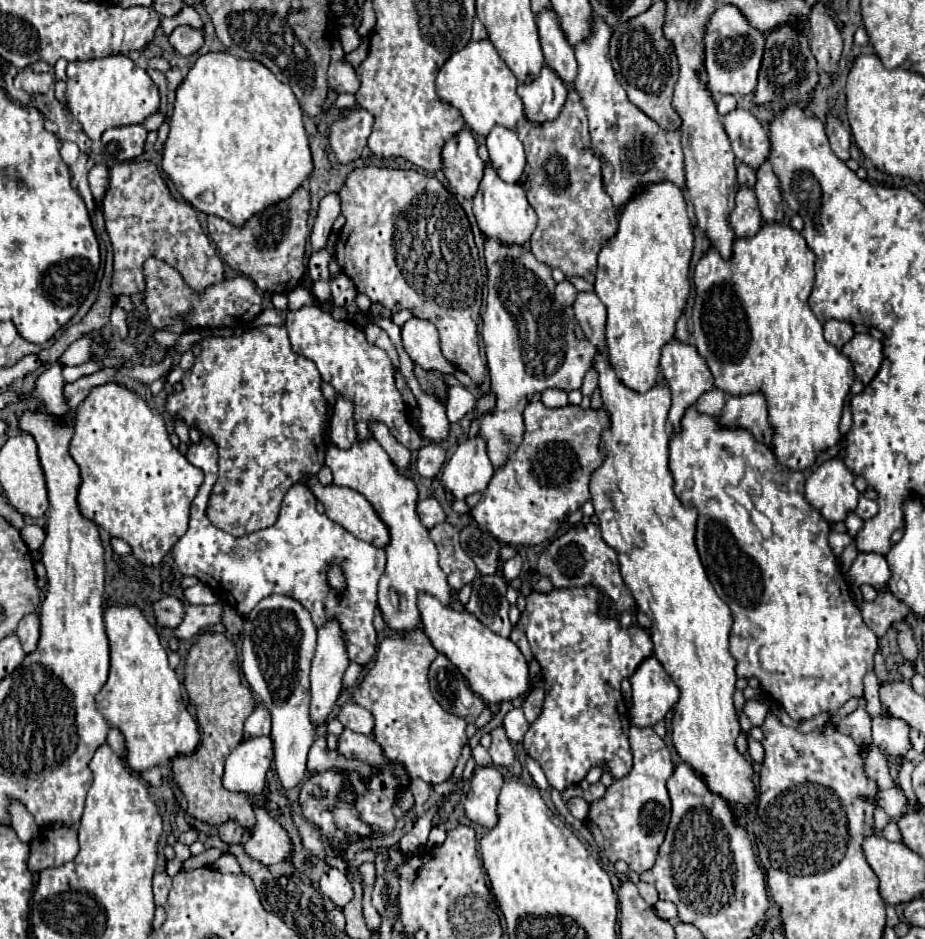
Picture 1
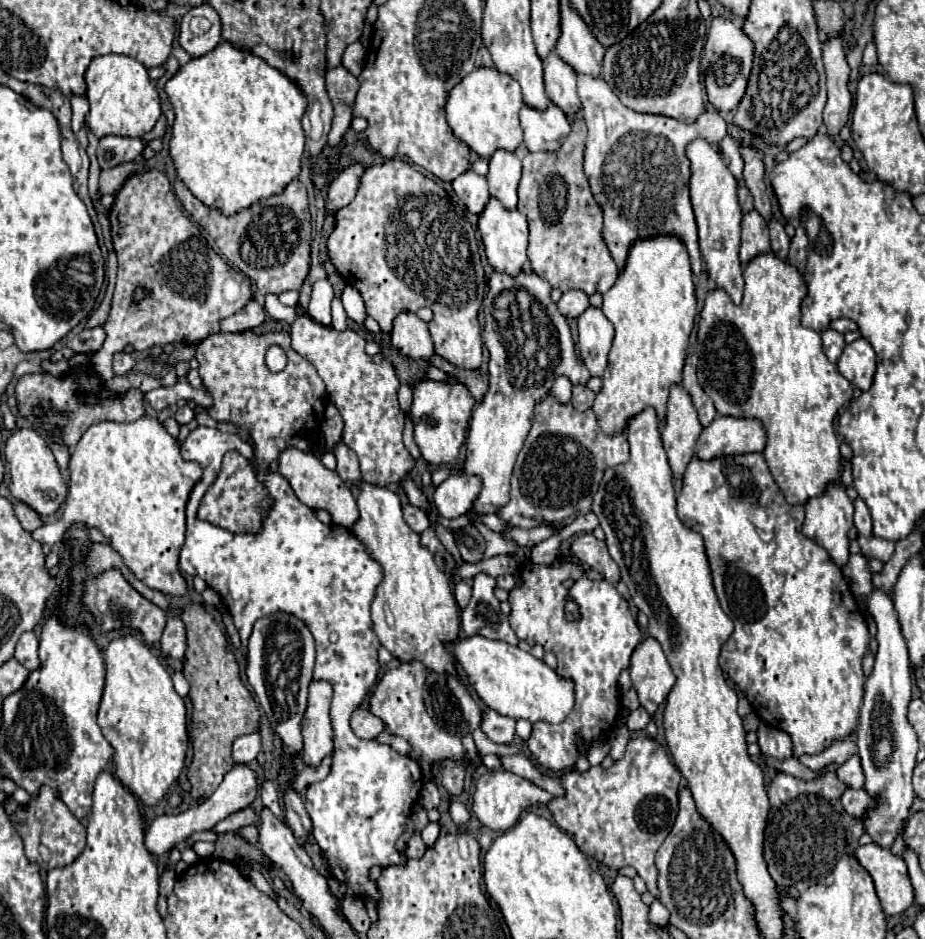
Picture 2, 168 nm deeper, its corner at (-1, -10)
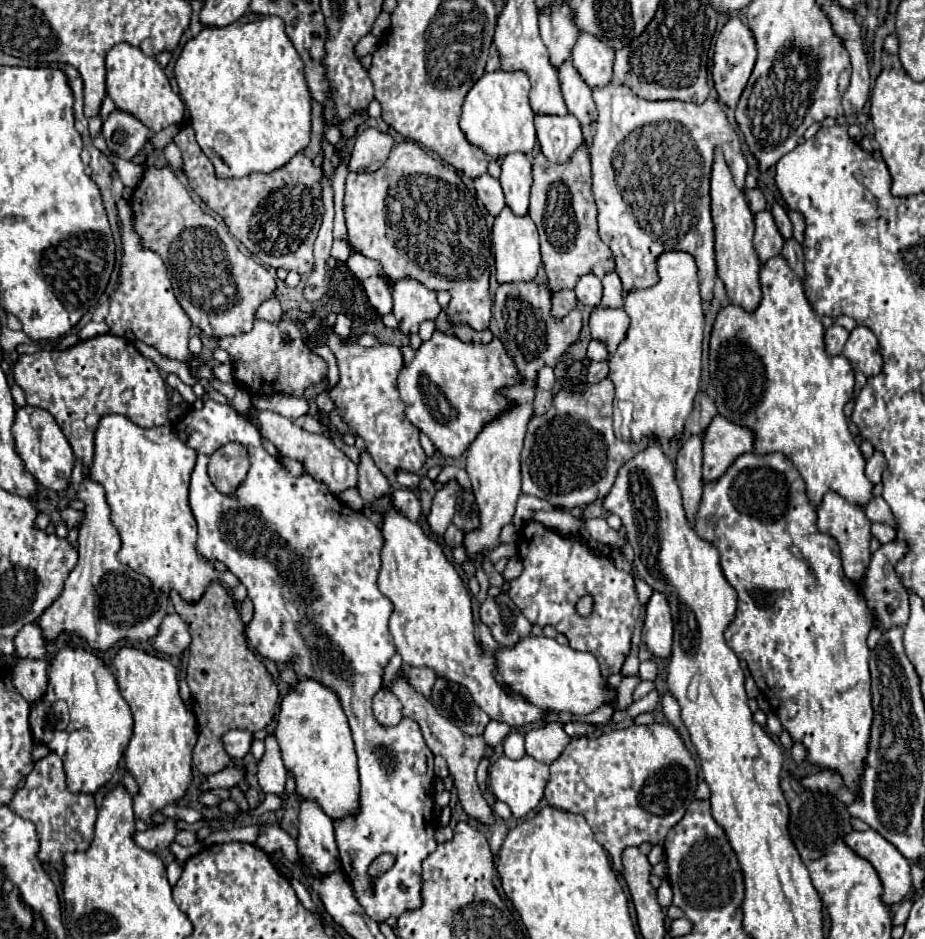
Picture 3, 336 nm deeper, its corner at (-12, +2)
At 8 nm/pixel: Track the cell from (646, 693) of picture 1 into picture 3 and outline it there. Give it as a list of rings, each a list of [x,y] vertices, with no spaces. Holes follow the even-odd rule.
[[[653,591],[645,609],[641,641],[649,647],[651,655],[667,659],[671,655],[671,639],[673,639],[673,621],[667,595],[661,591]]]

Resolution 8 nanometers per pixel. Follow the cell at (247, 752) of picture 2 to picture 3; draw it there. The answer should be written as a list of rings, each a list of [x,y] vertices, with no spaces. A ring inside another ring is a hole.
[[[227,731],[223,735],[223,749],[231,759],[243,759],[251,749],[253,733],[249,731]]]

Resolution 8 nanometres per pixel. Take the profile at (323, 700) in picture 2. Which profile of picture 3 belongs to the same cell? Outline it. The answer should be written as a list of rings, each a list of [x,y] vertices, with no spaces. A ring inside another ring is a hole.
[[[307,679],[291,687],[279,707],[275,737],[283,763],[295,779],[299,801],[315,801],[333,821],[343,819],[343,815],[355,815],[355,807],[359,807],[355,745],[341,701],[329,687],[307,687]]]

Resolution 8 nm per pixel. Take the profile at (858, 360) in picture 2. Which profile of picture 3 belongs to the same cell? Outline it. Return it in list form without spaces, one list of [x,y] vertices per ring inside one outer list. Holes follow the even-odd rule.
[[[857,325],[851,331],[851,335],[843,347],[843,357],[849,359],[849,363],[855,371],[861,371],[867,377],[877,375],[883,367],[883,357],[879,353],[877,337],[873,335],[873,331],[869,327],[863,327],[863,325]]]

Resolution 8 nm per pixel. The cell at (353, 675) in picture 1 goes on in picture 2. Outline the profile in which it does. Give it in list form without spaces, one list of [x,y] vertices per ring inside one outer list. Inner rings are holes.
[[[326,756],[317,768],[310,767],[310,765],[302,767],[302,763],[300,763],[298,765],[298,777],[296,777],[296,781],[294,781],[292,787],[298,793],[302,793],[302,789],[306,789],[308,785],[324,780],[330,772],[331,762],[331,757]]]

